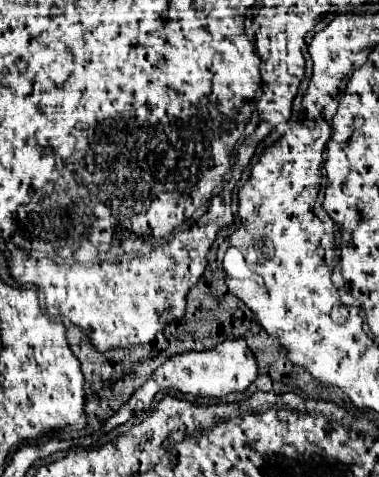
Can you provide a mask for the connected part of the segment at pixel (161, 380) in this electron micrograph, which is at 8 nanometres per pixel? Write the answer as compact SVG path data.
M244 339L224 341L208 351L186 351L180 355L170 357L140 391L166 391L174 389L194 397L210 397L210 399L224 399L234 391L244 391L256 379L258 367L254 355L248 351Z

